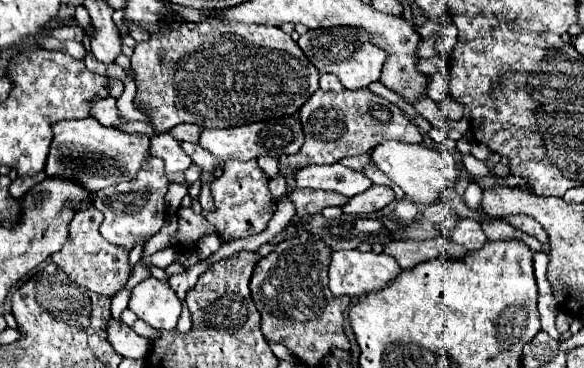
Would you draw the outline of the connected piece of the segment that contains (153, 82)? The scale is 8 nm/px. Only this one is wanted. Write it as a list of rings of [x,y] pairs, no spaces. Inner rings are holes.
[[[170,24],[148,42],[136,44],[130,62],[136,72],[136,102],[150,110],[158,134],[182,122],[230,128],[294,114],[320,88],[318,68],[310,64],[296,40],[276,26]]]

